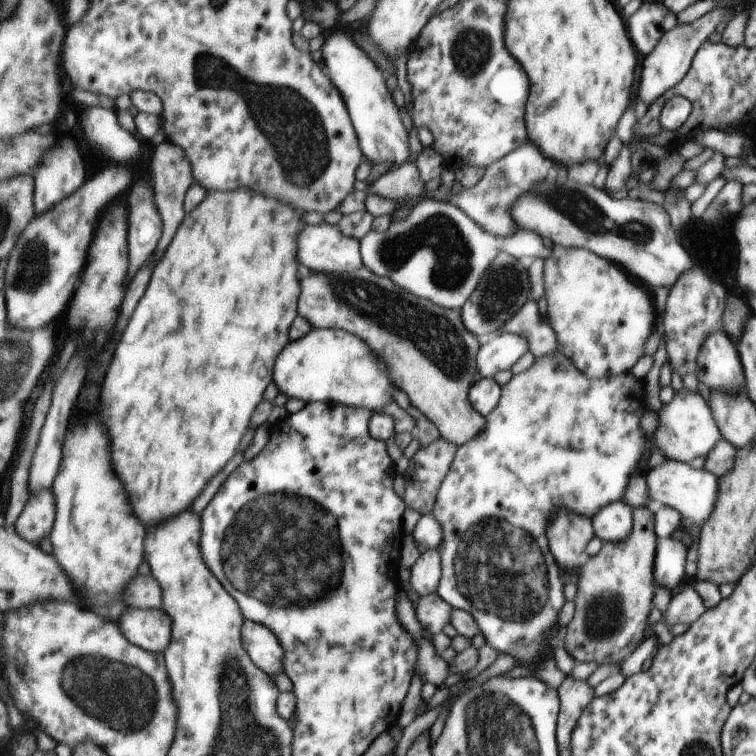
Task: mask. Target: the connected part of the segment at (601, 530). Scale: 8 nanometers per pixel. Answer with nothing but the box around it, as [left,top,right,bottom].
[590,501,633,542]

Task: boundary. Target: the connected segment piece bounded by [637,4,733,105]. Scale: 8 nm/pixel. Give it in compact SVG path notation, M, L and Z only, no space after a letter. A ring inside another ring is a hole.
M715 6L711 12L703 14L690 22L689 24L676 23L671 30L667 30L659 40L657 44L653 46L653 50L641 57L640 62L640 74L637 77L639 80L639 88L637 88L637 98L643 102L643 104L651 104L655 99L661 98L667 90L670 90L686 75L686 72L690 68L690 64L694 60L694 56L698 52L698 48L707 41L707 36L715 30L715 26L721 22L721 24L727 23L733 16L733 8L727 8L727 6Z

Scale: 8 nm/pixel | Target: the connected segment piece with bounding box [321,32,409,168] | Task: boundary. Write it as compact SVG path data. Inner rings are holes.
M331 32L321 52L327 76L335 80L335 84L339 84L339 92L343 92L347 108L351 108L351 120L355 120L355 128L359 128L359 144L363 144L363 158L370 161L371 165L387 164L392 168L408 162L407 132L385 88L381 70L377 70L375 64L365 56L365 52L361 52L343 32Z

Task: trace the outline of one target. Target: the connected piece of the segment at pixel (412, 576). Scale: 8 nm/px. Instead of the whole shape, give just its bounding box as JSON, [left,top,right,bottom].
[409,548,441,597]

